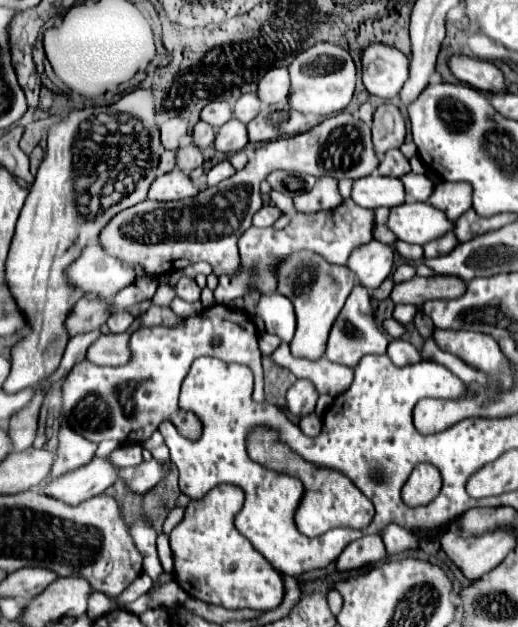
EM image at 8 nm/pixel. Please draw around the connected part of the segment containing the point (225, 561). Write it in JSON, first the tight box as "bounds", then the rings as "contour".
{"bounds":[169,486,285,610],"contour":[[[215,486],[201,500],[191,500],[185,508],[183,520],[173,528],[169,542],[173,550],[175,582],[197,600],[217,604],[229,610],[253,608],[271,610],[283,602],[285,586],[281,574],[265,564],[263,556],[255,552],[235,528],[233,520],[243,506],[243,492],[237,486]]]}

